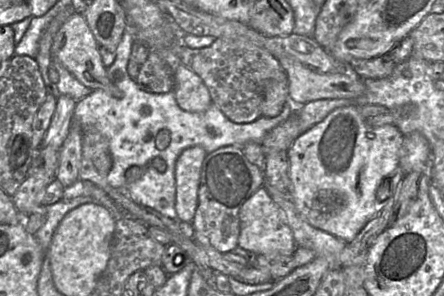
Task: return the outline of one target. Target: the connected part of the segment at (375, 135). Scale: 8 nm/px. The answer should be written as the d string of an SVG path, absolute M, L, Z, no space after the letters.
M356 104L334 109L324 120L300 134L288 149L288 159L292 200L302 219L346 243L352 241L377 210L378 188L399 168L403 137L395 125L368 125Z

